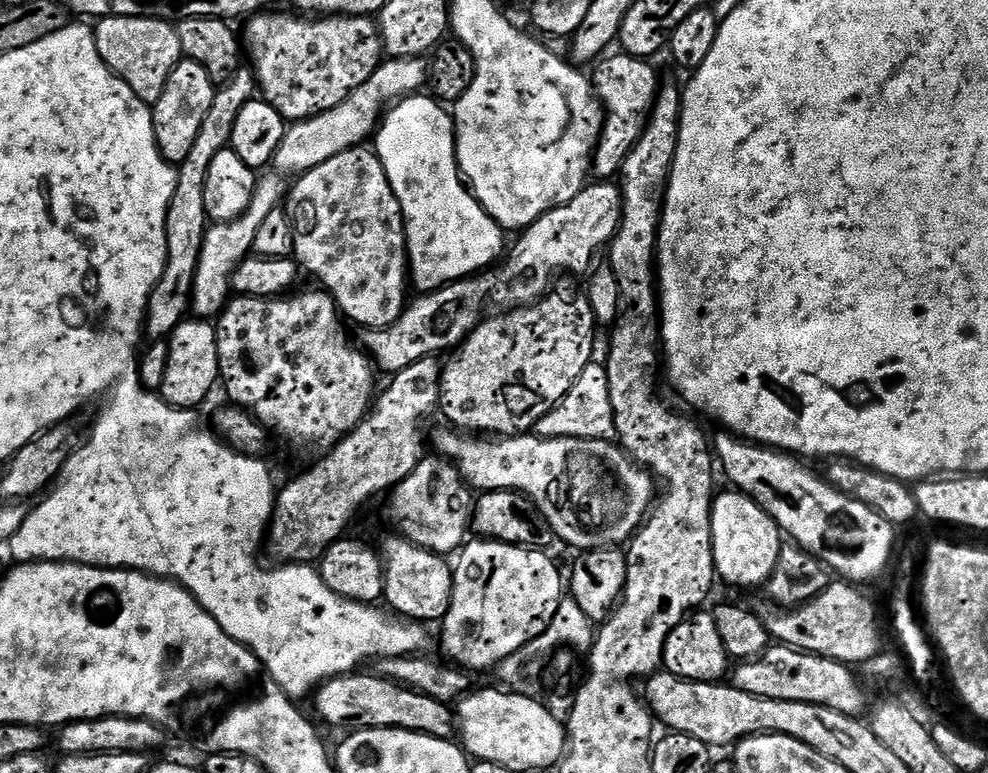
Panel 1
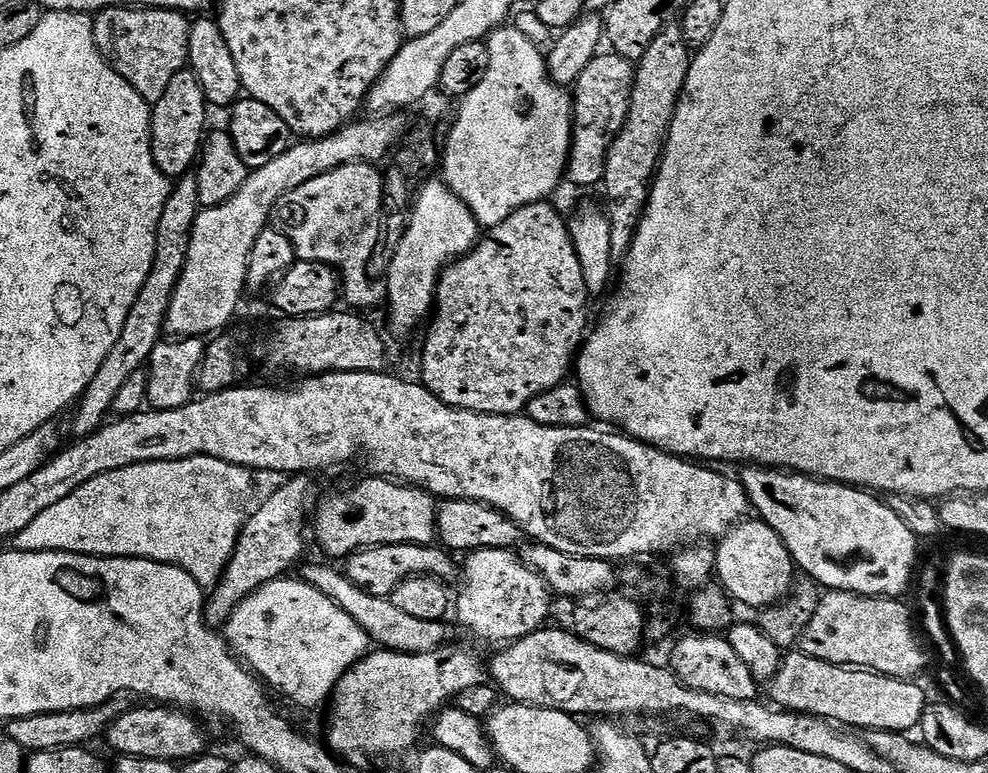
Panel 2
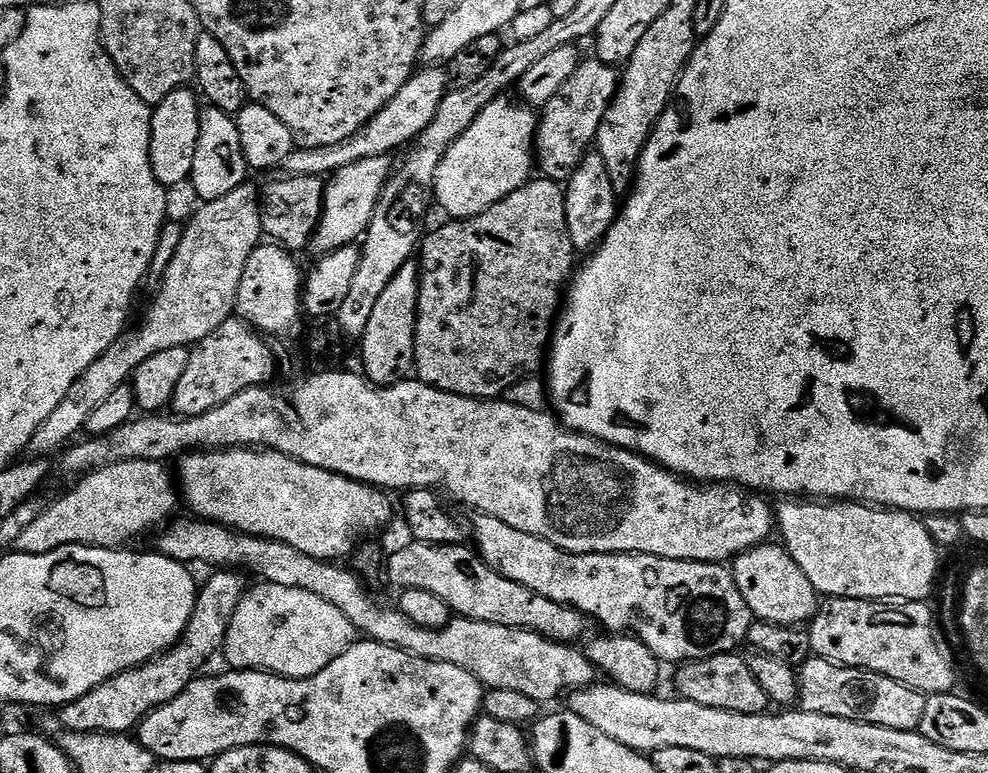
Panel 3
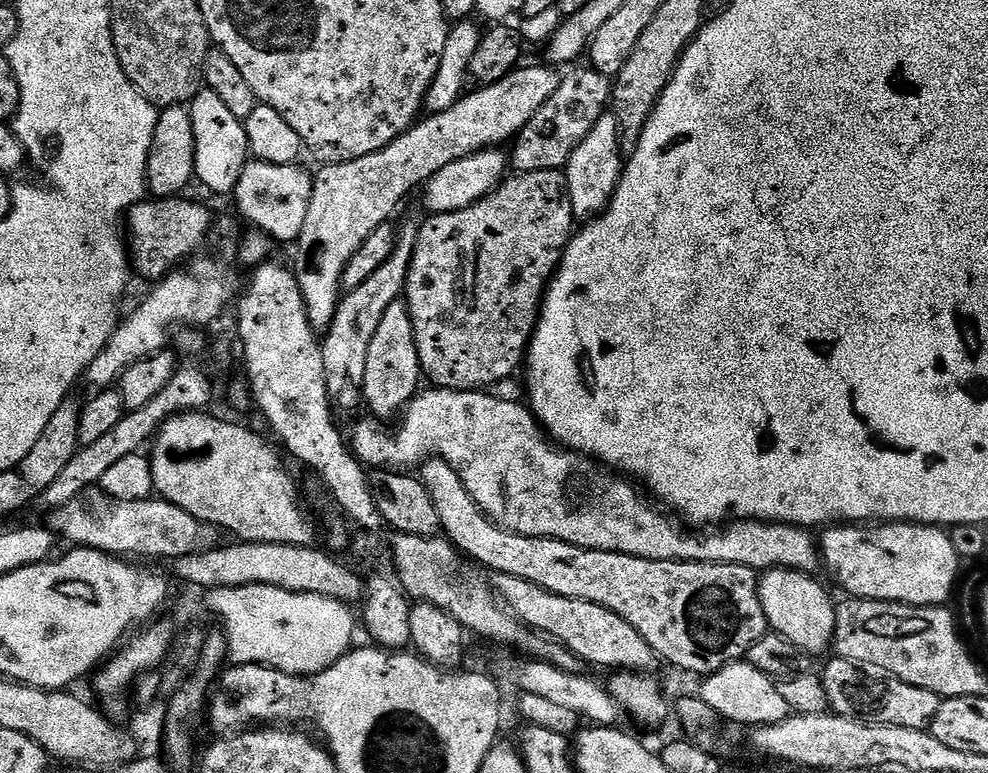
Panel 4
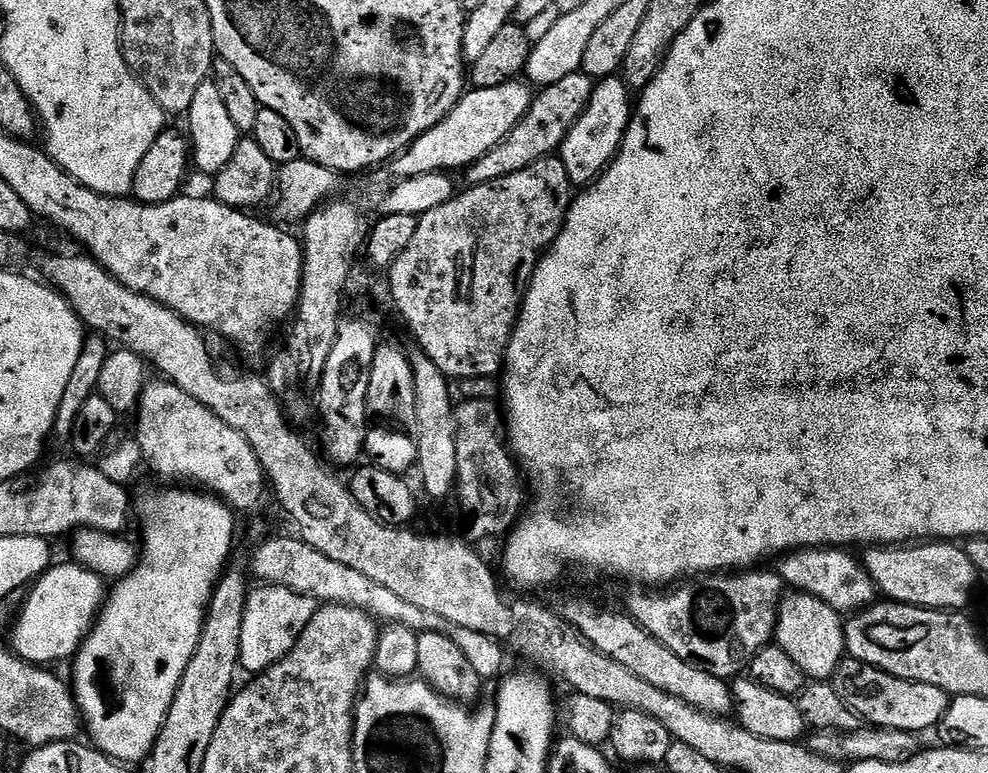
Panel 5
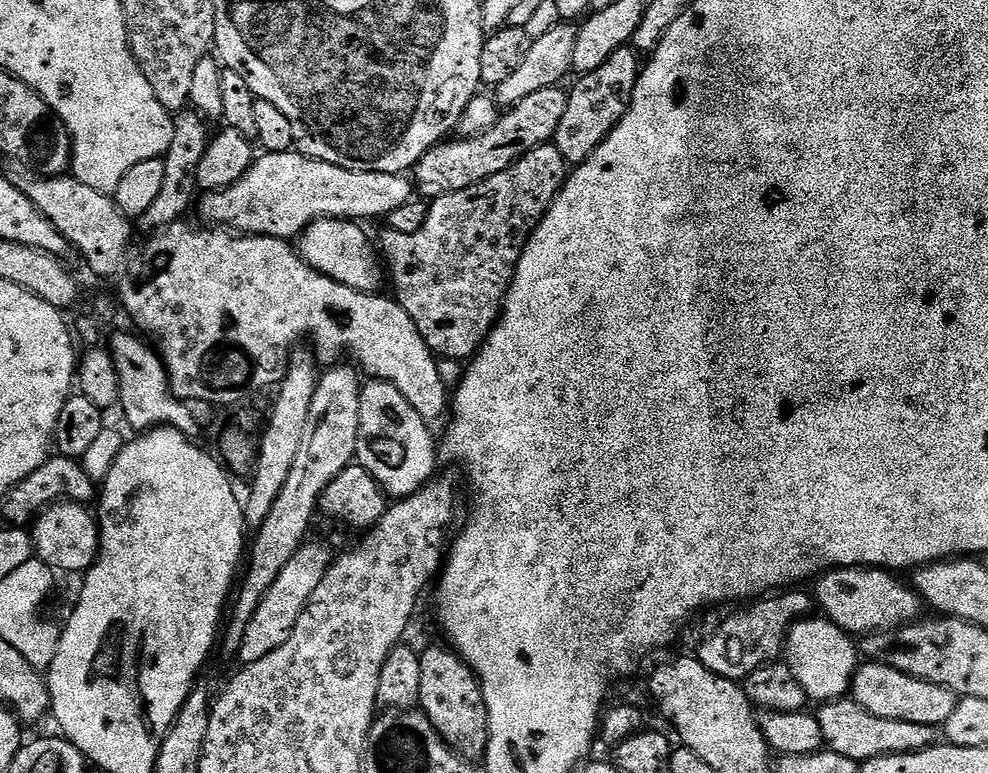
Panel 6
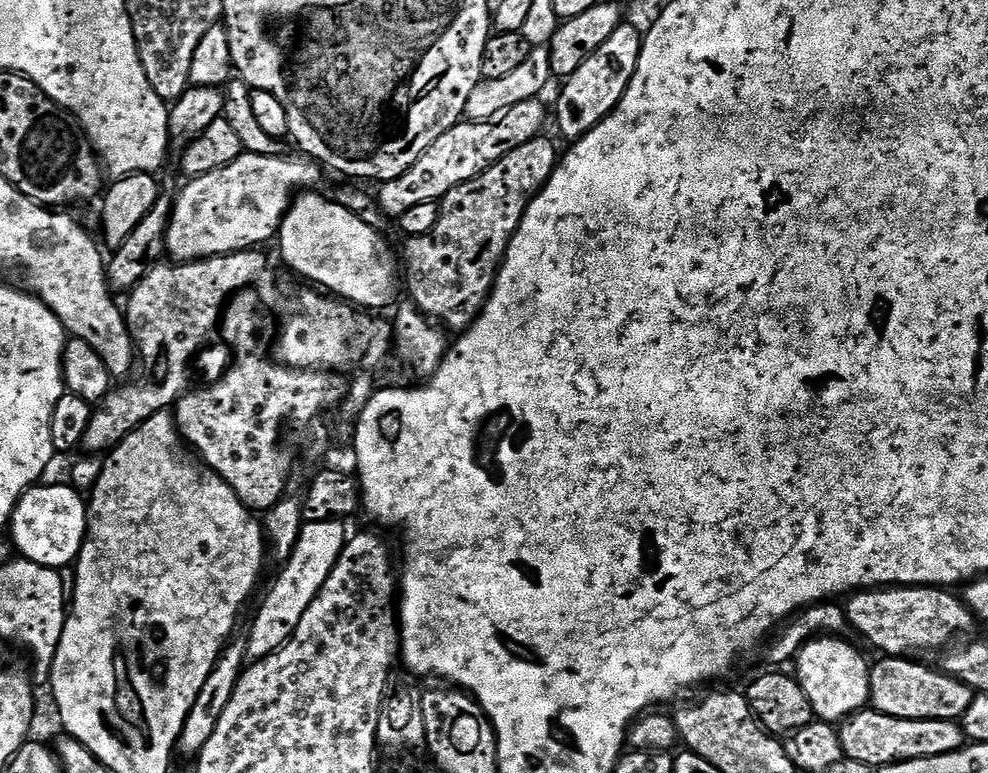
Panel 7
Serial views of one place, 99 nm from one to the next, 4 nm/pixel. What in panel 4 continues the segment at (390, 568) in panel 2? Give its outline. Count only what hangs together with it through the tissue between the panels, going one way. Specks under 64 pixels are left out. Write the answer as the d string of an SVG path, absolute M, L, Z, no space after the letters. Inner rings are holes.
M495 573L490 584L521 624L566 646L566 650L573 652L585 665L648 674L658 664L657 654L646 638L642 638L642 634L638 634L626 618L618 618L614 610L606 610L606 606L578 598L562 598L562 594L554 594L534 582L526 582L526 578L514 578L514 574Z

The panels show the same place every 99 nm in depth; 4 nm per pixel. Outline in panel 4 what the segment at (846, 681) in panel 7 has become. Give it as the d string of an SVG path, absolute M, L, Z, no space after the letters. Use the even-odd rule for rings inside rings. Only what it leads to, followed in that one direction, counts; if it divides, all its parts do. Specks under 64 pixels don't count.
M770 568L759 577L760 601L769 629L809 654L832 648L836 625L837 601L816 579L815 575L789 568Z

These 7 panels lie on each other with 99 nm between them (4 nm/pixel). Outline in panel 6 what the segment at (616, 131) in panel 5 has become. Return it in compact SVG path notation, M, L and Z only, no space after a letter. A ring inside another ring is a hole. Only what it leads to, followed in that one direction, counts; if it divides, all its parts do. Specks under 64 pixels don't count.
M631 47L620 48L610 54L610 58L606 58L598 70L583 73L577 79L580 81L567 89L566 114L562 114L562 122L558 122L554 143L558 150L562 150L562 158L569 166L591 158L594 150L598 150L600 143L614 130L614 126L618 126L632 101L641 67L641 57Z

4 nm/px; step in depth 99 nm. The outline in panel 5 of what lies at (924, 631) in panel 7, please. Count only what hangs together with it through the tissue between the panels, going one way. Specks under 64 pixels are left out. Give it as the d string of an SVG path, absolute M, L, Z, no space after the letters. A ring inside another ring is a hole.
M798 548L779 557L778 571L789 589L805 592L841 614L855 614L878 600L878 589L863 563L842 548Z

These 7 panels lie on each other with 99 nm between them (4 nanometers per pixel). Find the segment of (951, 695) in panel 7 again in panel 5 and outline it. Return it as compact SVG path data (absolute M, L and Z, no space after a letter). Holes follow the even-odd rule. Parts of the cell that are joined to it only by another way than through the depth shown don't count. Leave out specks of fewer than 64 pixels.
M851 658L840 661L830 683L838 698L842 698L842 702L846 702L846 706L850 706L850 710L861 721L875 729L889 728L913 734L921 734L927 728L935 729L946 714L950 699L948 692L938 686L930 686L926 682L910 682Z

